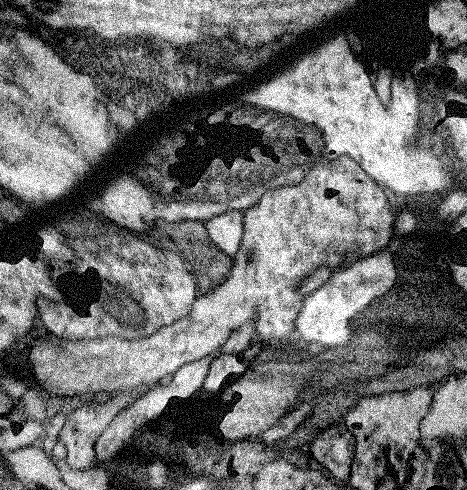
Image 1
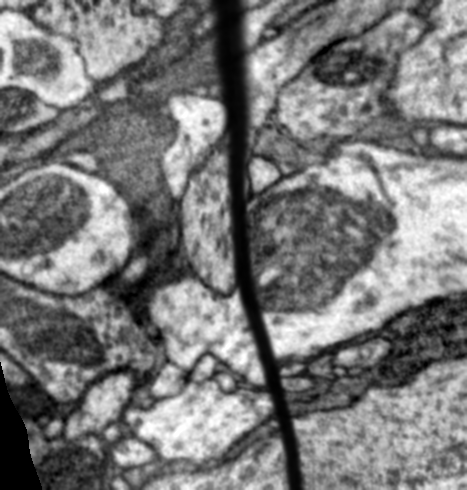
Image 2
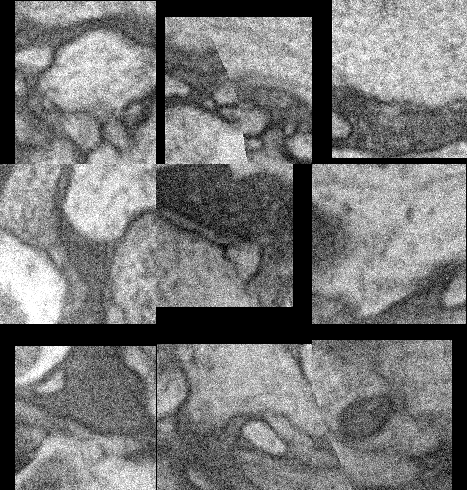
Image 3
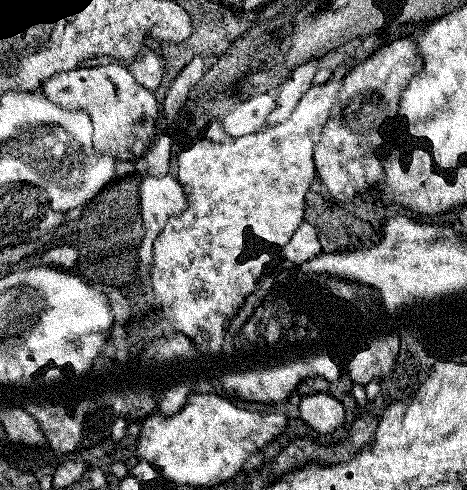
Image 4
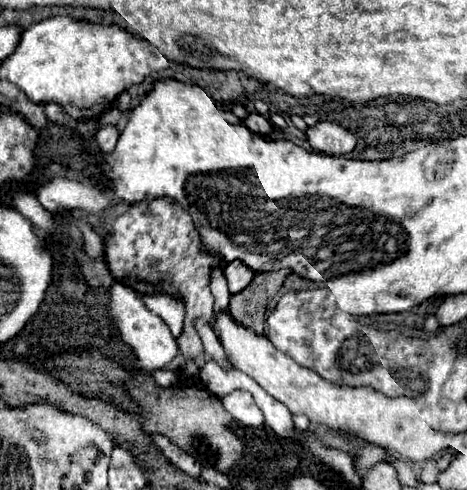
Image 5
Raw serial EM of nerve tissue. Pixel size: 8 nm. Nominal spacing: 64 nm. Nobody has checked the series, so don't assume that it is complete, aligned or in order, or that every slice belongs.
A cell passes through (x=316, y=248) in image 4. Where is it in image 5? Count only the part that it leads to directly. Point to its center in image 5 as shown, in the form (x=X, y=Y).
(x=237, y=278)

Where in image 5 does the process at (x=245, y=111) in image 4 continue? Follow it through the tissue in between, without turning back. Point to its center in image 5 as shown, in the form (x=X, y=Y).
(x=241, y=406)

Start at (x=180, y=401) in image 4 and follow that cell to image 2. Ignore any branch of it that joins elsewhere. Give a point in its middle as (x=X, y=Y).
(x=203, y=369)

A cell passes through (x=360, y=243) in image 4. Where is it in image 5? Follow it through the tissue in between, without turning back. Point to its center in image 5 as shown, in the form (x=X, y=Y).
(x=249, y=306)

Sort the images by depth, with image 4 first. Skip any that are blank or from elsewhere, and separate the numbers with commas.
4, 3, 2, 1, 5

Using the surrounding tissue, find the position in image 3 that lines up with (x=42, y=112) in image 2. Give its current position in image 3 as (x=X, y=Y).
(x=30, y=441)

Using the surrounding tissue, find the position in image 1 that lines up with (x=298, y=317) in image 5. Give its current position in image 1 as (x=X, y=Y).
(x=165, y=278)

